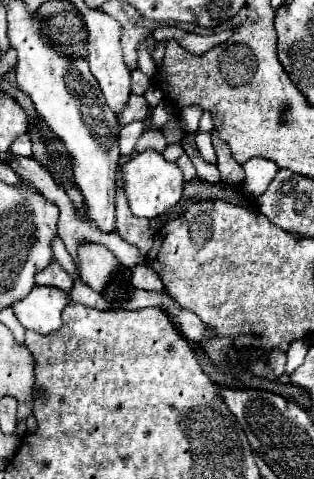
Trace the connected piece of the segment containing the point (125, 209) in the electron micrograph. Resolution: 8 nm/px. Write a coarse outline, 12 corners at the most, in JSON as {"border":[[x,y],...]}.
{"border":[[117,168],[117,234],[143,254],[151,250],[154,233],[147,218],[133,216],[123,170]]}

